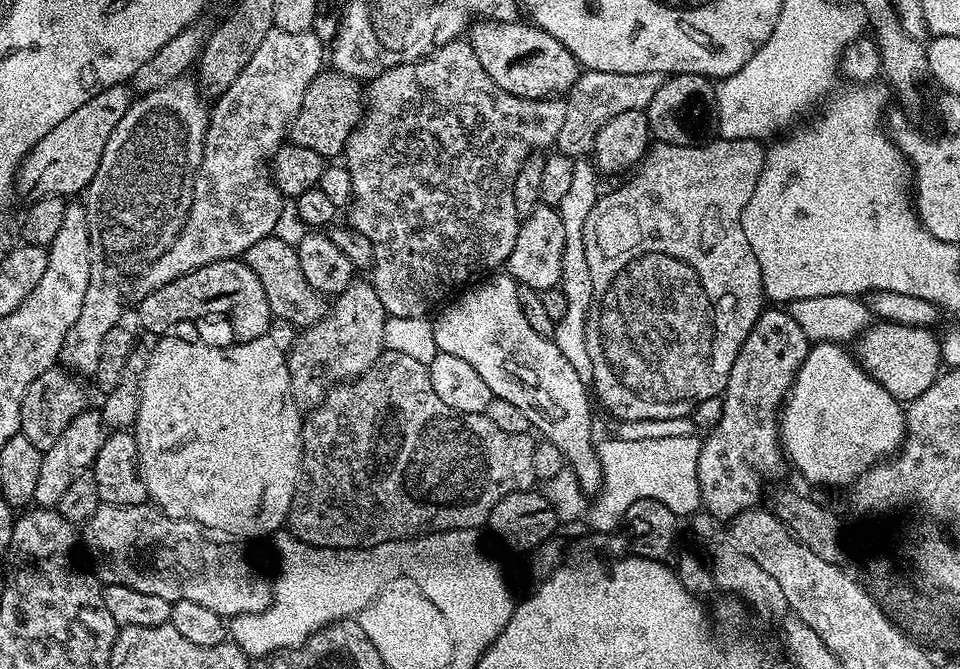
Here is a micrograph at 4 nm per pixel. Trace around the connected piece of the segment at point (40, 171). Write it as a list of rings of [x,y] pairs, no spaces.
[[[115,84],[113,88],[105,88],[90,102],[78,106],[78,110],[62,118],[62,122],[58,122],[58,126],[54,126],[50,134],[40,139],[21,162],[20,169],[16,172],[15,195],[28,196],[27,198],[72,198],[75,192],[83,193],[98,170],[102,150],[106,150],[106,142],[114,126],[118,126],[133,99],[133,93],[124,84]]]

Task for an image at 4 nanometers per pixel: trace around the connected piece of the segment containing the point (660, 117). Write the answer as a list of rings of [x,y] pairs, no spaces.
[[[693,72],[667,77],[646,107],[648,128],[659,142],[670,145],[697,143],[716,120],[716,88],[711,79]]]

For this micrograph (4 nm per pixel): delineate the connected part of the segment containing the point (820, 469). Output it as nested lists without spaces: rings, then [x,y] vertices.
[[[820,342],[815,346],[809,347],[808,356],[804,359],[804,364],[801,368],[796,371],[796,381],[792,383],[792,391],[788,393],[788,398],[784,401],[780,413],[780,442],[782,451],[790,461],[790,464],[792,460],[793,466],[812,484],[851,485],[854,478],[861,475],[862,466],[867,465],[869,462],[880,462],[885,458],[891,457],[903,445],[906,439],[906,416],[902,411],[901,401],[895,400],[885,388],[881,388],[875,380],[871,380],[870,377],[865,375],[864,369],[860,367],[859,363],[849,353],[848,357],[840,348],[843,347],[836,342]]]

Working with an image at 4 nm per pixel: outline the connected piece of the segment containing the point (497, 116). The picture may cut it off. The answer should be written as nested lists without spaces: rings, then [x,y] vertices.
[[[457,38],[444,44],[441,48],[437,48],[436,51],[425,56],[424,59],[416,60],[412,64],[399,64],[393,68],[387,68],[381,76],[367,81],[364,115],[361,116],[359,124],[352,129],[350,138],[344,143],[342,153],[342,160],[347,167],[352,183],[352,199],[350,201],[352,213],[349,214],[347,223],[355,231],[366,234],[366,238],[370,238],[370,242],[374,246],[376,262],[371,269],[370,280],[388,316],[427,317],[431,308],[439,309],[448,300],[446,298],[451,294],[452,288],[466,283],[471,276],[480,278],[507,265],[508,255],[510,250],[514,250],[514,242],[520,229],[520,220],[514,206],[514,177],[518,175],[518,170],[527,156],[533,155],[537,150],[551,149],[555,145],[563,117],[563,99],[531,100],[525,96],[515,96],[502,90],[502,86],[495,84],[486,74],[486,70],[482,70],[482,62],[478,62],[471,43],[464,38]]]

